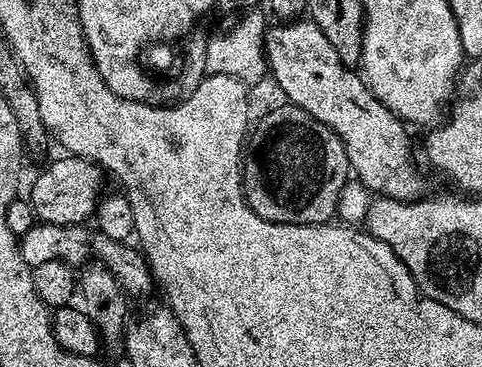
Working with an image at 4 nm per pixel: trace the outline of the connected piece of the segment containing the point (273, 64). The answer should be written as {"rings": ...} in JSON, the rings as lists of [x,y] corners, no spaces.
{"rings":[[[290,19],[285,23],[274,23],[266,30],[266,64],[268,66],[269,76],[274,76],[276,84],[282,88],[282,93],[289,104],[300,107],[304,111],[308,111],[308,115],[312,115],[312,119],[320,119],[320,123],[324,123],[324,127],[328,127],[332,131],[336,131],[336,135],[340,135],[340,139],[344,143],[344,147],[348,151],[348,159],[350,160],[350,168],[355,178],[359,177],[368,188],[371,194],[391,197],[397,201],[420,201],[427,196],[426,177],[418,170],[418,165],[414,162],[414,149],[410,146],[410,137],[406,134],[407,126],[401,117],[398,117],[388,107],[384,107],[384,103],[380,103],[380,99],[376,99],[372,95],[372,91],[367,87],[366,82],[362,80],[361,72],[355,71],[351,66],[346,65],[340,55],[336,55],[336,47],[332,47],[332,43],[328,43],[328,38],[324,36],[324,31],[320,31],[320,27],[316,27],[316,23],[309,19]]]}

